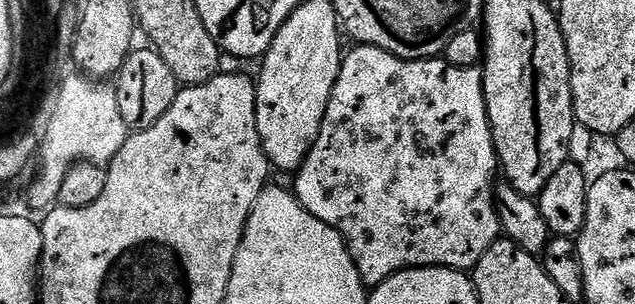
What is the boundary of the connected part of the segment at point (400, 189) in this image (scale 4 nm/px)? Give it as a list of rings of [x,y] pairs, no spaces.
[[[358,45],[353,49],[355,51],[345,52],[338,80],[332,89],[328,109],[324,113],[324,121],[320,125],[320,133],[308,157],[293,176],[293,179],[295,178],[292,184],[294,194],[297,195],[300,205],[308,209],[308,213],[312,213],[314,217],[320,217],[320,221],[332,225],[339,231],[367,288],[376,288],[388,277],[413,267],[453,267],[455,271],[469,272],[502,235],[502,219],[498,215],[498,204],[494,202],[500,164],[488,121],[488,109],[484,101],[481,66],[454,67],[442,57],[401,59],[379,47],[365,45]]]

